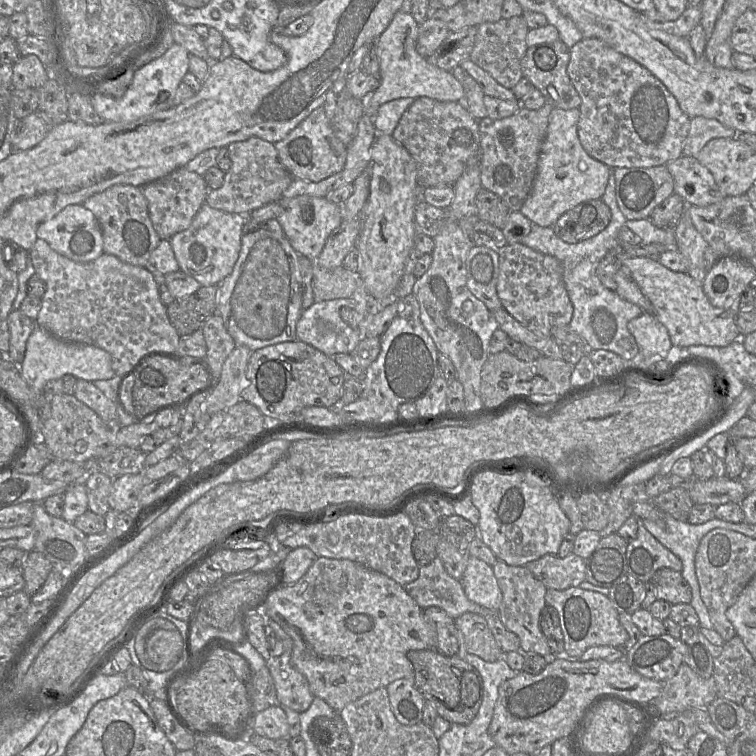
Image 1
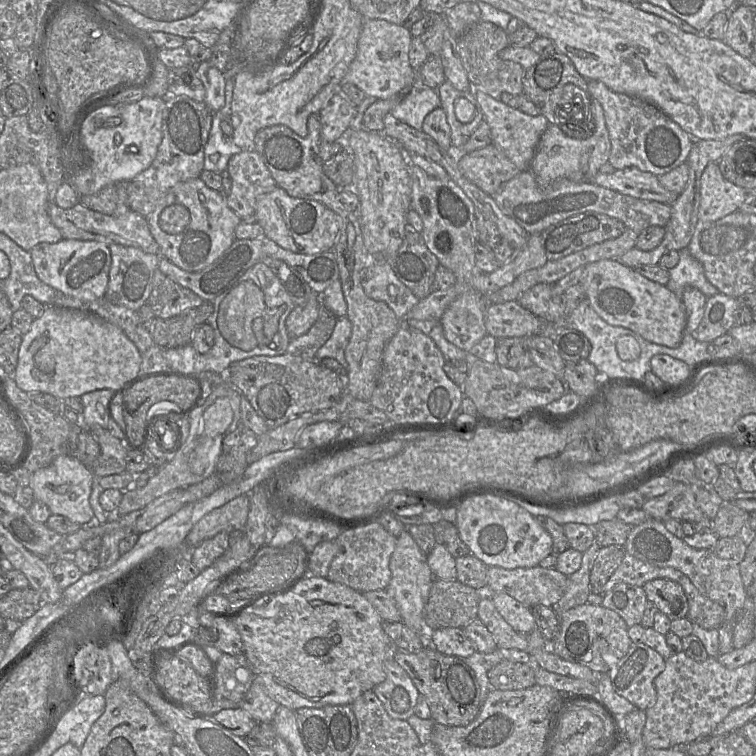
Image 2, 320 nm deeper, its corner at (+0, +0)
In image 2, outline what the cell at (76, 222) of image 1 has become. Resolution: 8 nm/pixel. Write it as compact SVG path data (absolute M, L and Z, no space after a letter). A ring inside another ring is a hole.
M62 239L50 244L40 243L30 251L38 278L58 292L80 299L92 301L104 297L111 266L109 246L98 241Z

